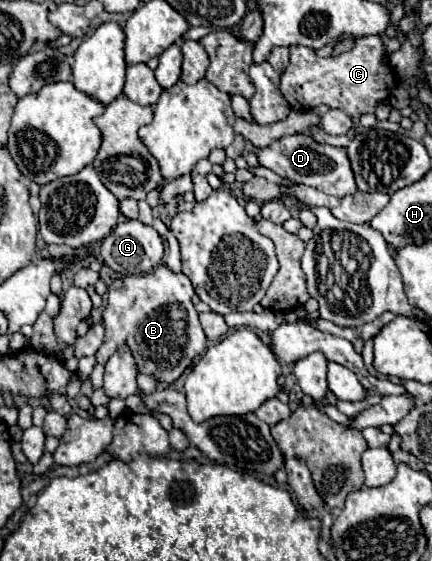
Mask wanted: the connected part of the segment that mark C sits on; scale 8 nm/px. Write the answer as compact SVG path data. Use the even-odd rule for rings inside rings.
M368 36L356 40L350 52L320 58L312 48L290 46L290 64L280 76L280 92L294 110L312 110L320 104L340 108L354 120L366 112L374 112L378 102L386 100L396 88L396 76L390 72L388 56L382 44L374 44Z

